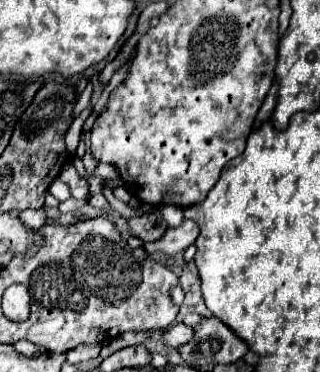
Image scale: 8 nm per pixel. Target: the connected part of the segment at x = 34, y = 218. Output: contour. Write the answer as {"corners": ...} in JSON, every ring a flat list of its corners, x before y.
{"corners":[[25,209,19,213,21,215,21,221,25,221,29,227,43,227,47,223,47,215,45,215,45,209]]}

